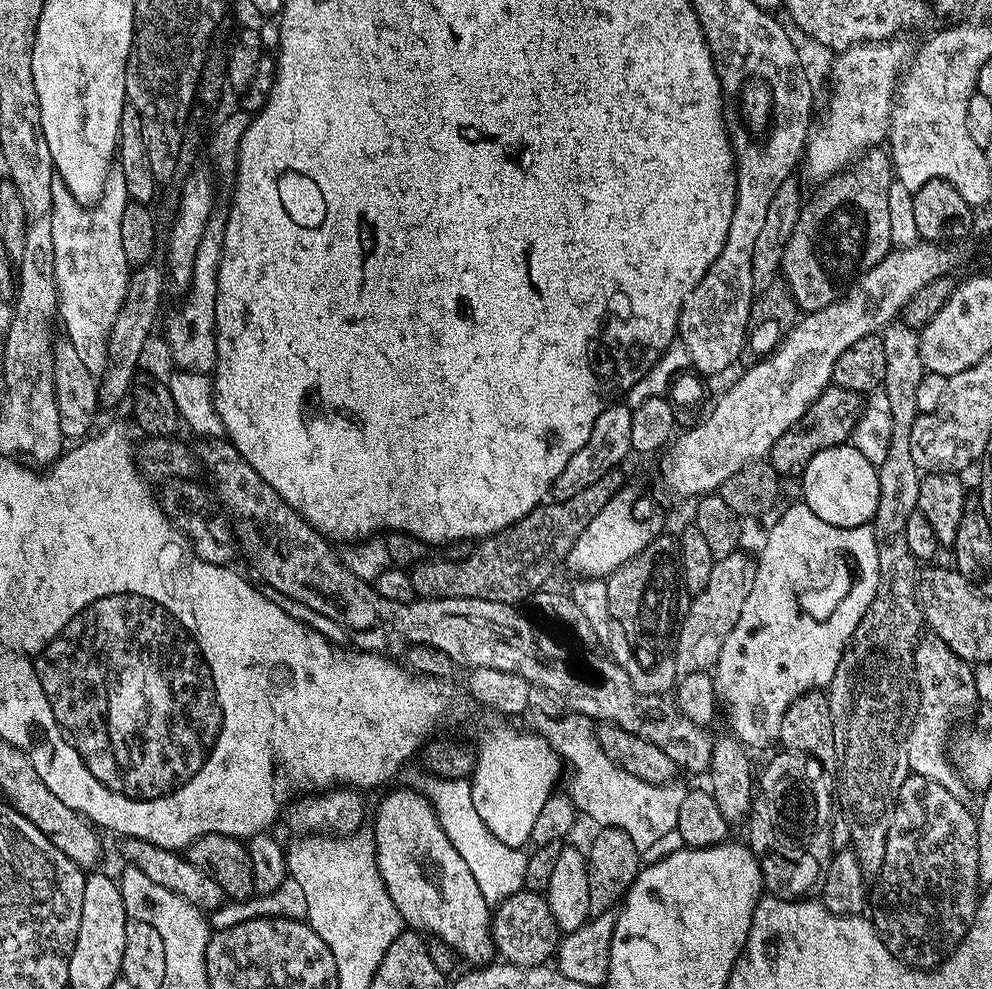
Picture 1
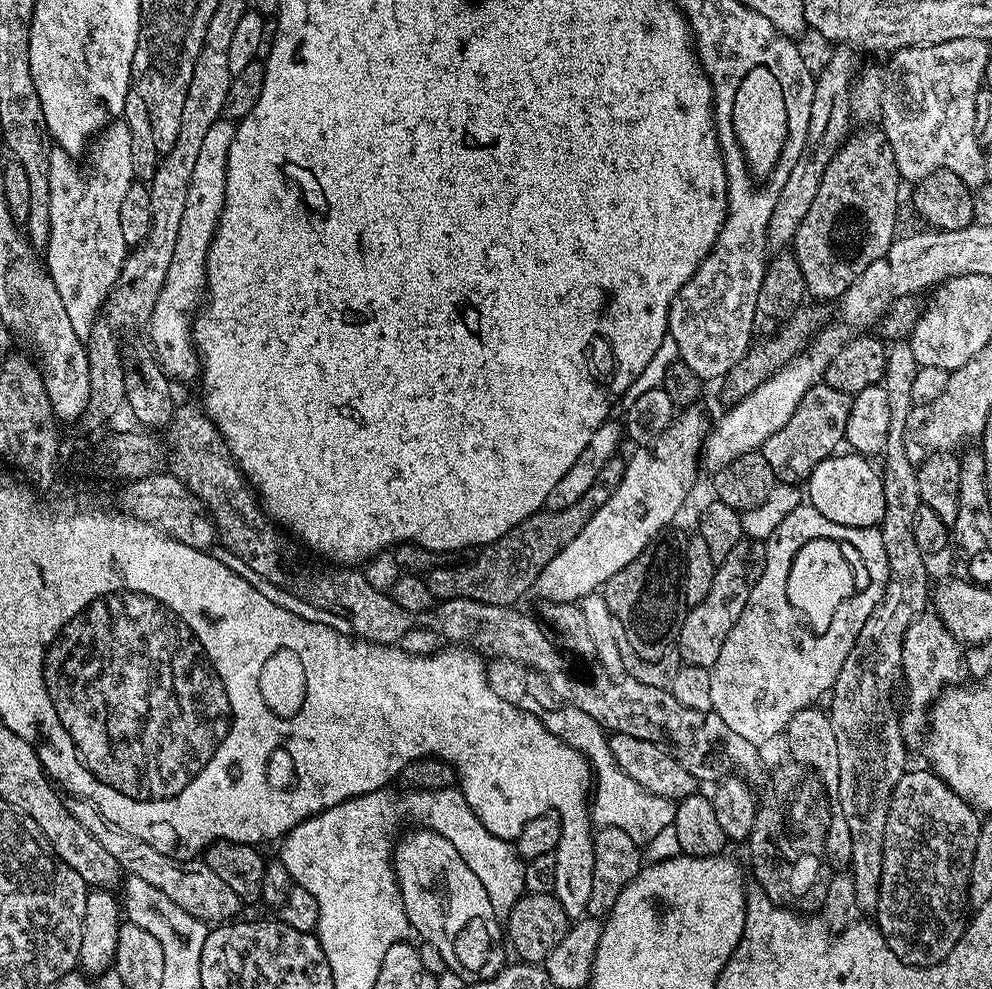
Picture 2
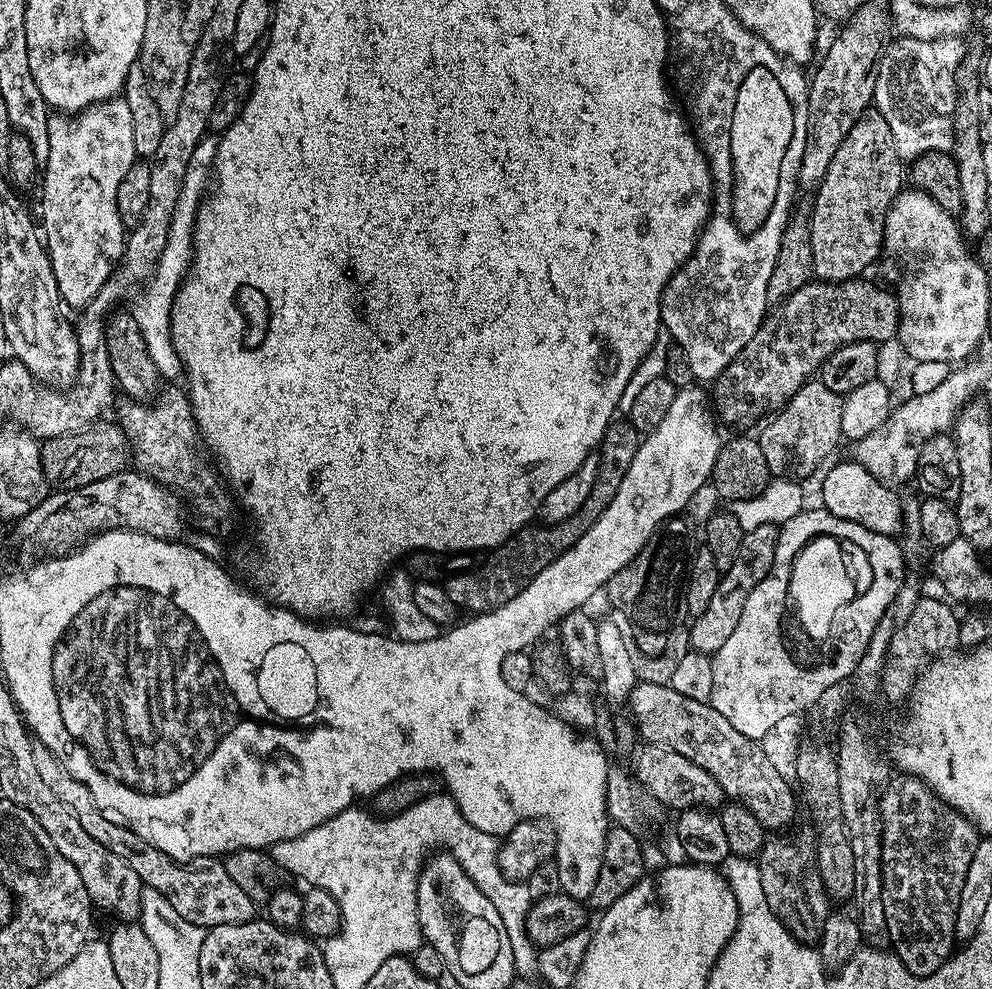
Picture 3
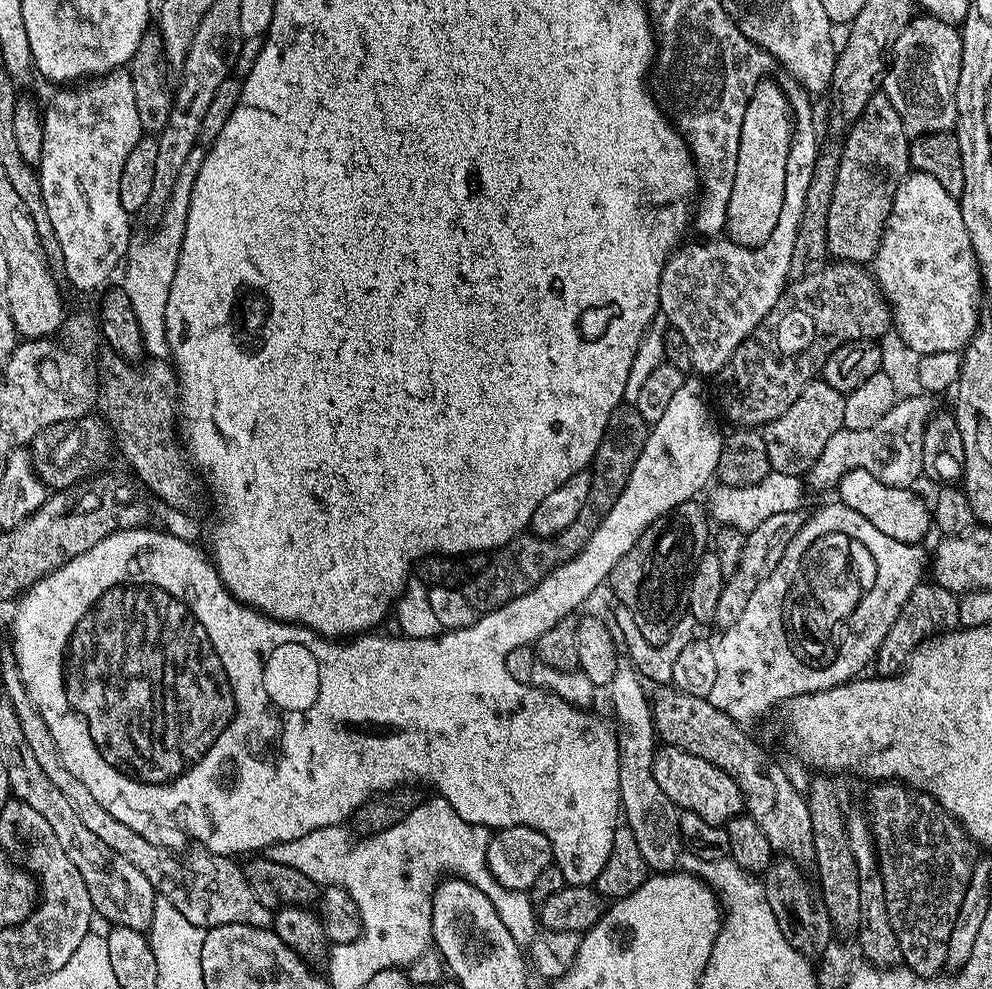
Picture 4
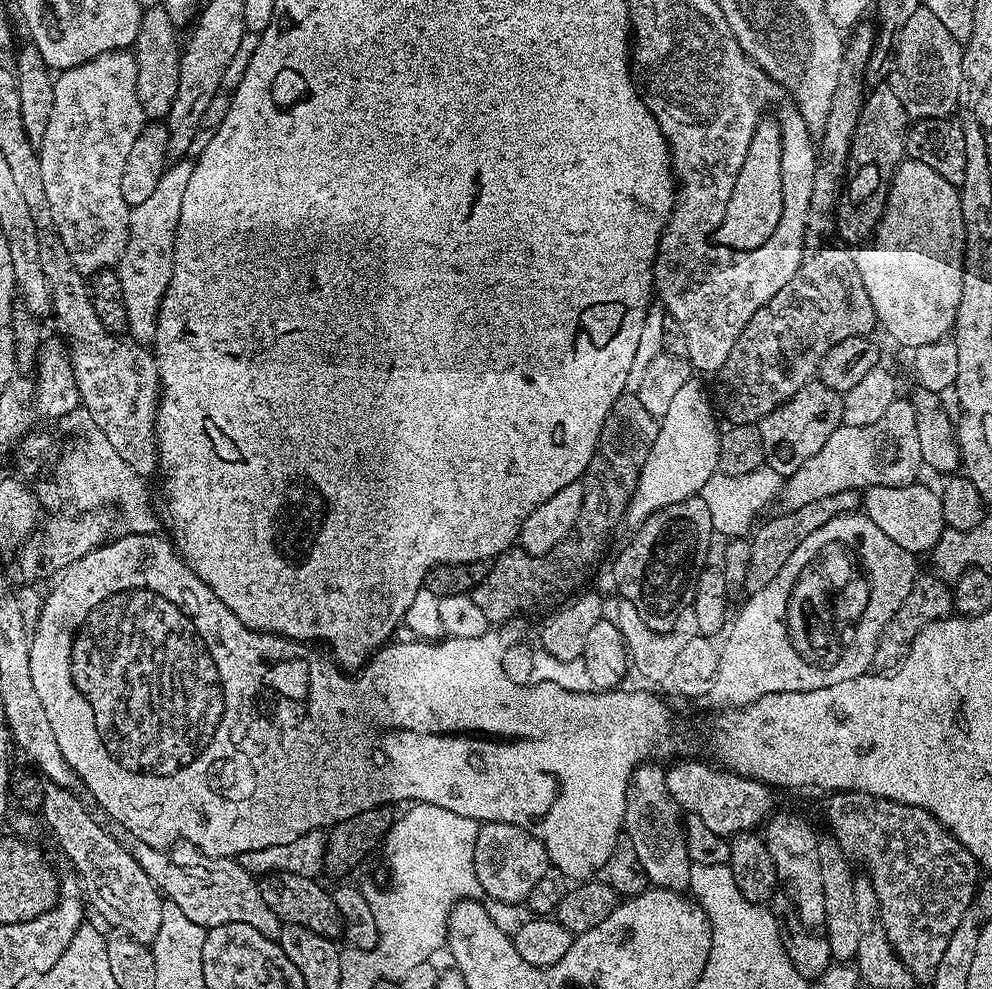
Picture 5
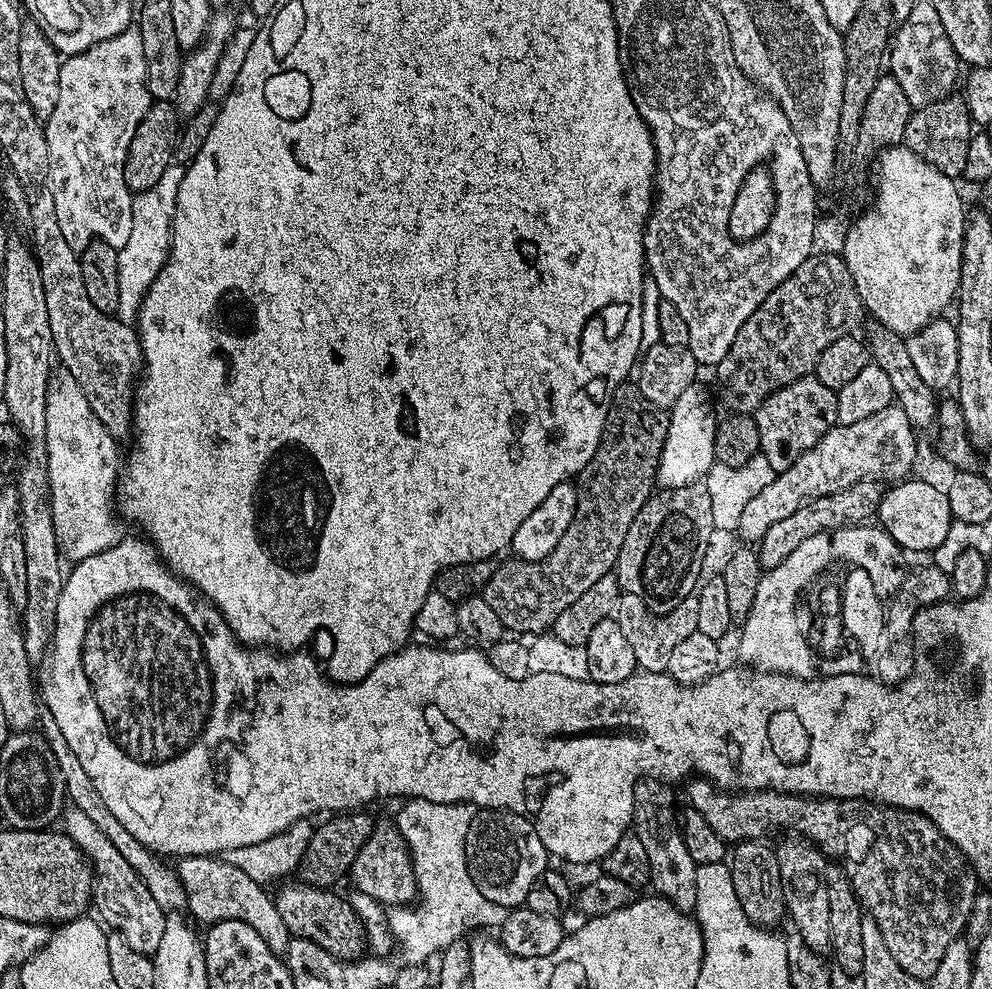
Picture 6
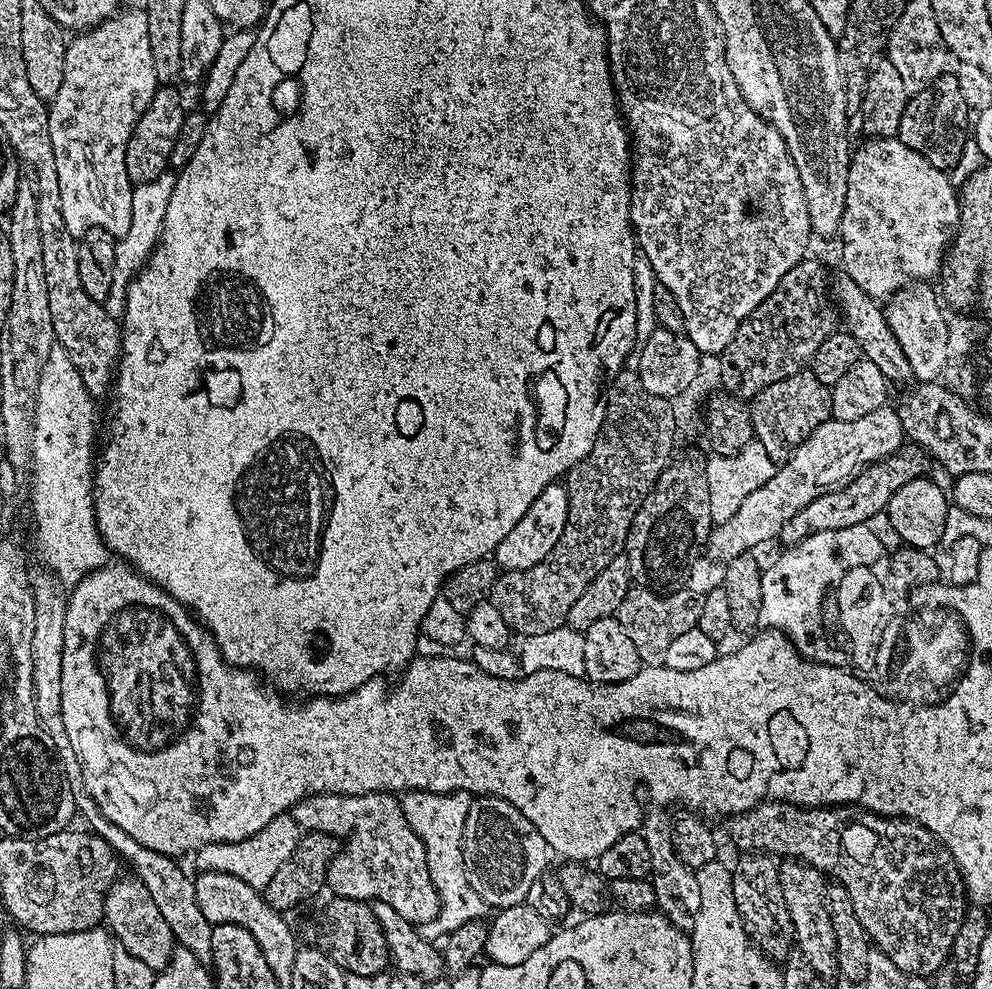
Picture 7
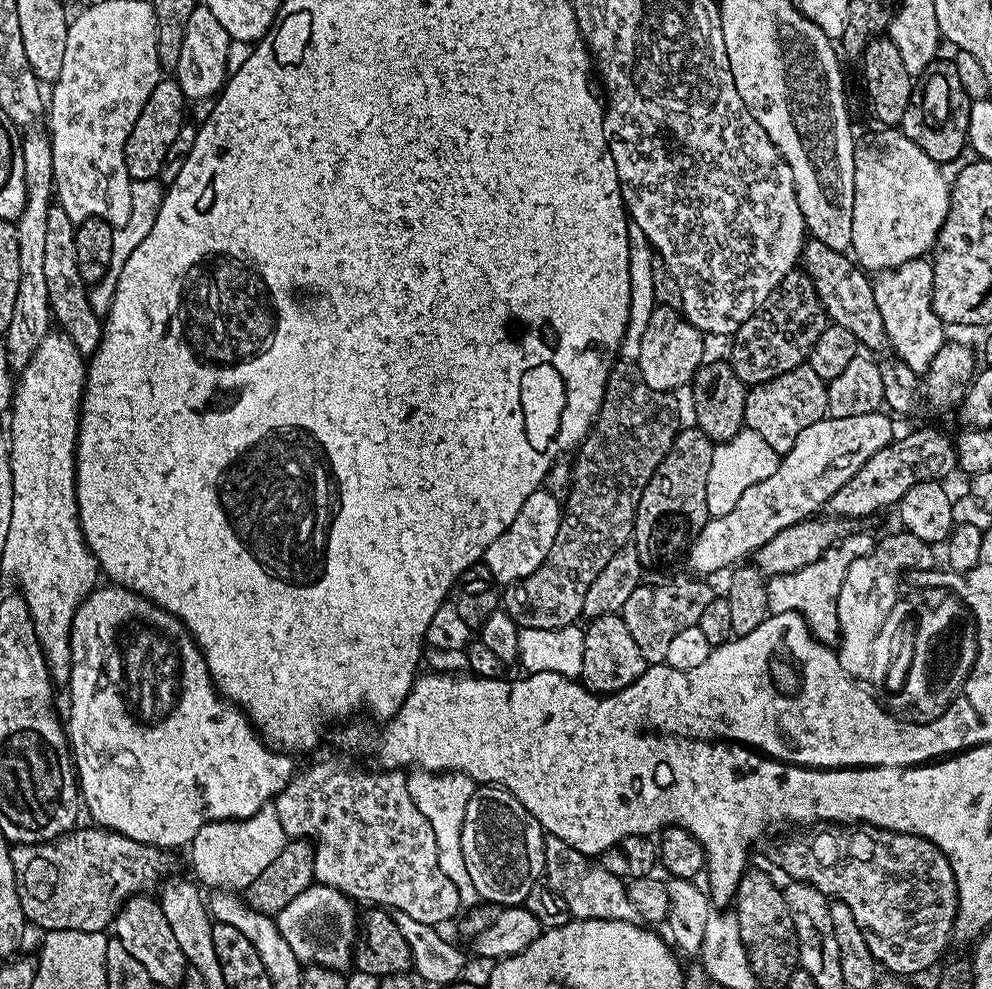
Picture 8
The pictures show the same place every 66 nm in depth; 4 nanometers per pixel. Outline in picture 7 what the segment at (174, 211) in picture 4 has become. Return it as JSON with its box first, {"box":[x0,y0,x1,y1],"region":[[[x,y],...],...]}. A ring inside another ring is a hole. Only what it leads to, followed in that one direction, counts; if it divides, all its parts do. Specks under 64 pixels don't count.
{"box":[102,171,176,321],"region":[[[166,171],[150,182],[133,187],[130,230],[126,230],[126,234],[116,241],[114,282],[110,282],[110,294],[102,302],[111,320],[123,321],[128,283],[148,263],[148,257],[156,249],[156,242],[160,238],[160,231],[166,218],[166,206],[170,206],[170,194],[174,194],[175,185],[176,176],[171,171]]]}

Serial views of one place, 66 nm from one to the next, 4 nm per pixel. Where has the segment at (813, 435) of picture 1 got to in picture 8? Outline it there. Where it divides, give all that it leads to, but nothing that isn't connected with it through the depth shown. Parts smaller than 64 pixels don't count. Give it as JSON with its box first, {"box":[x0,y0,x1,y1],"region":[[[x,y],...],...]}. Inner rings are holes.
{"box":[744,366,828,453],"region":[[[801,366],[794,370],[786,370],[786,374],[778,374],[778,378],[770,378],[761,384],[754,384],[748,388],[746,398],[746,410],[744,411],[744,428],[750,432],[762,434],[766,442],[778,453],[789,452],[802,430],[814,422],[825,419],[828,411],[828,385],[814,370],[807,366]]]}

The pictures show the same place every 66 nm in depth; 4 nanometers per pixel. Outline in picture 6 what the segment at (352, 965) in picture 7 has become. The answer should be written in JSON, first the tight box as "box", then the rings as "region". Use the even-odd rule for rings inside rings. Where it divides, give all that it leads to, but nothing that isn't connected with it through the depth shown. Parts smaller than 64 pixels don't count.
{"box":[274,882,366,962],"region":[[[303,882],[295,883],[281,883],[281,888],[274,892],[278,914],[282,922],[286,922],[289,933],[293,937],[301,936],[310,942],[318,942],[322,950],[330,950],[330,954],[334,954],[341,962],[361,959],[366,951],[364,924],[349,901],[344,896],[340,897],[336,890],[316,888],[313,884]]]}

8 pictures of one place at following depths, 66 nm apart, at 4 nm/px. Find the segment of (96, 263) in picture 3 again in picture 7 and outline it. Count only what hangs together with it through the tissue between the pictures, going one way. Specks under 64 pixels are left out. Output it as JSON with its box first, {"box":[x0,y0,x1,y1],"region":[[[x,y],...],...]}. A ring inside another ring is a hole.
{"box":[48,6,158,238],"region":[[[140,6],[126,8],[67,41],[62,86],[48,110],[50,146],[54,146],[54,166],[58,170],[58,190],[62,194],[62,218],[68,233],[77,238],[85,236],[92,228],[101,228],[117,238],[130,230],[134,185],[126,174],[126,146],[158,85],[154,57],[150,55],[150,26],[144,9]]]}

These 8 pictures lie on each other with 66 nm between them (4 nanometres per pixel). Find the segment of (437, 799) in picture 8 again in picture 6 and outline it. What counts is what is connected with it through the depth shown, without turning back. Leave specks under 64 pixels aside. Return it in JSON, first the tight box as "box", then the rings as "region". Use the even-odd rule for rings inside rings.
{"box":[387,798,509,954],"region":[[[412,798],[400,812],[398,827],[400,835],[404,837],[408,851],[412,853],[412,865],[416,871],[416,887],[418,889],[418,903],[415,906],[396,906],[387,913],[388,928],[395,943],[401,944],[408,952],[433,952],[439,954],[446,946],[457,943],[464,932],[464,928],[480,928],[487,920],[504,921],[509,909],[498,906],[498,902],[490,902],[478,886],[474,886],[474,878],[470,878],[470,870],[466,862],[466,834],[470,830],[470,822],[474,815],[469,805],[439,804],[419,798]]]}

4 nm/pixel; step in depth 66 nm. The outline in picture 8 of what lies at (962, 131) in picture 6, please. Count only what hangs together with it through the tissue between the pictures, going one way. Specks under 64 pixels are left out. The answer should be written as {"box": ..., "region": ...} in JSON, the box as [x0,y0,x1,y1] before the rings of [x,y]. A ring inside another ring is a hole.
{"box":[898,58,972,164],"region":[[[937,58],[915,81],[908,109],[898,126],[899,131],[904,132],[906,138],[918,145],[935,164],[950,162],[967,145],[971,105],[972,100],[962,88],[953,61]]]}

